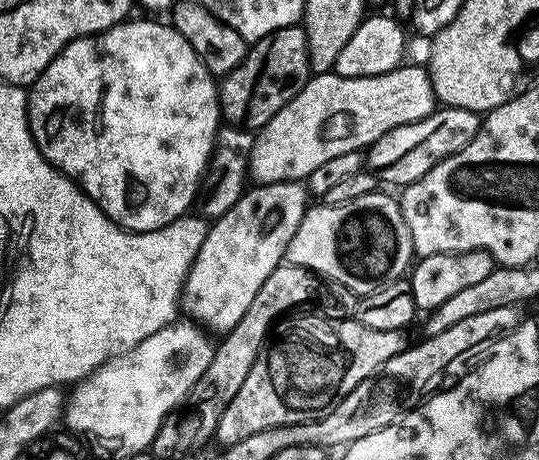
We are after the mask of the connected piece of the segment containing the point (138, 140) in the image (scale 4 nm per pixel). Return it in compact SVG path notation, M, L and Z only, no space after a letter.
M125 20L118 26L99 31L86 38L75 38L73 42L41 72L32 83L28 94L28 127L32 129L32 139L42 156L55 166L61 174L72 179L100 209L108 219L116 222L124 230L157 230L170 224L175 218L183 218L193 209L192 201L196 198L196 189L205 177L210 166L210 155L218 142L218 131L222 125L220 96L217 79L202 64L202 60L186 44L186 36L179 34L171 24L164 26L160 22L132 22Z

